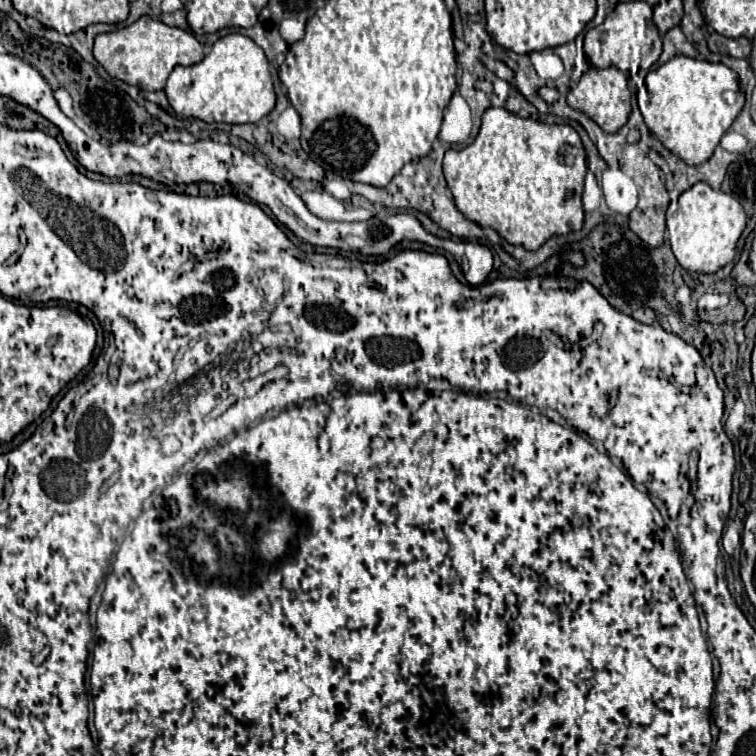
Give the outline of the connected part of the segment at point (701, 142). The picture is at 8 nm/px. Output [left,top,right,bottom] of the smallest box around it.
[636,56,745,166]

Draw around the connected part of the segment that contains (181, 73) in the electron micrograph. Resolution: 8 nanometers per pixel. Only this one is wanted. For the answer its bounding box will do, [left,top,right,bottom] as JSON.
[165,32,275,122]

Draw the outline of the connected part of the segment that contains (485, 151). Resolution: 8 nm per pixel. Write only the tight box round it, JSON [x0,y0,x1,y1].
[443,108,587,250]

